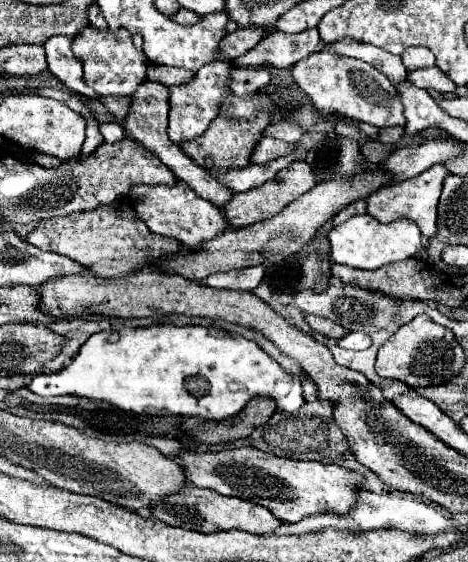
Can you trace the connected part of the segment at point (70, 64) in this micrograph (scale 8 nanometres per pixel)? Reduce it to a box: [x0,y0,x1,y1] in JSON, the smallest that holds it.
[44,35,98,97]

